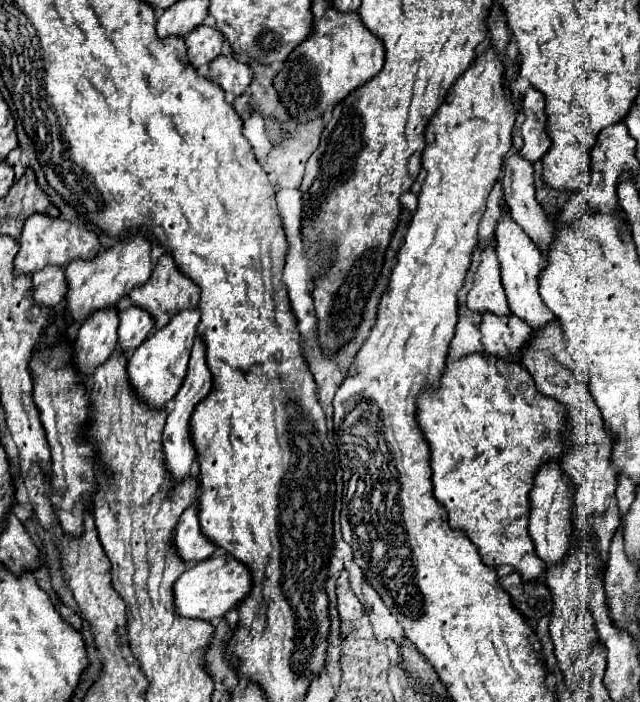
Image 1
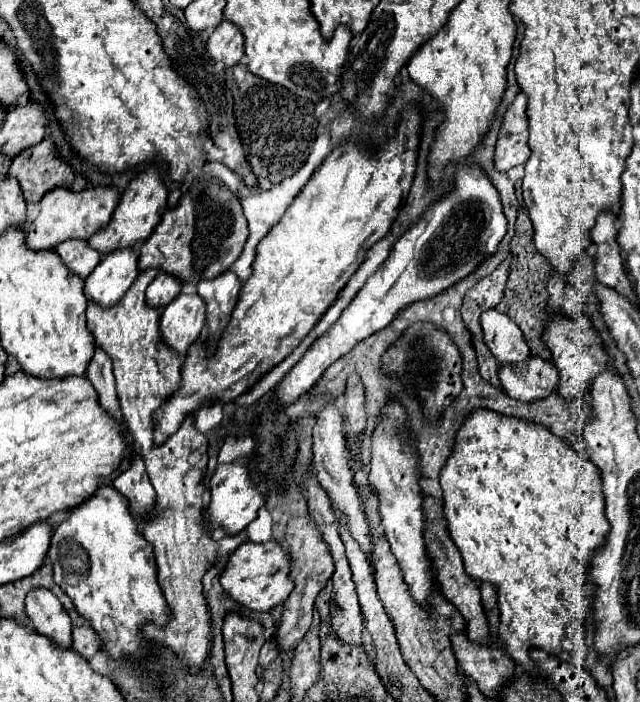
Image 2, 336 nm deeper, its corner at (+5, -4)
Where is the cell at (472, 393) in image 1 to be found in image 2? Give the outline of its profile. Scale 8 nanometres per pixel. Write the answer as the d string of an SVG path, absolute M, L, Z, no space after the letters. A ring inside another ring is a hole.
M477 408L475 412L471 412L471 416L467 416L467 420L463 420L459 432L455 432L455 452L451 452L445 466L441 468L439 484L443 490L443 514L449 524L449 534L463 556L467 576L471 576L475 580L491 582L493 586L497 586L499 614L501 614L501 618L499 618L501 624L499 624L497 636L499 636L501 644L505 646L507 654L515 662L523 664L533 676L539 676L539 674L529 658L529 648L543 648L549 654L561 655L562 660L571 662L577 668L584 668L589 651L585 640L585 625L587 624L585 618L590 618L591 598L589 596L593 594L593 588L587 584L587 566L589 566L589 558L593 556L593 552L603 546L603 536L609 530L609 522L603 514L605 502L603 502L603 494L601 494L599 468L595 468L595 464L591 464L591 460L581 460L581 456L569 444L559 440L559 436L555 436L549 428L543 428L543 424L531 424L529 420L515 420L513 416L503 416L503 414L491 412L487 408Z

